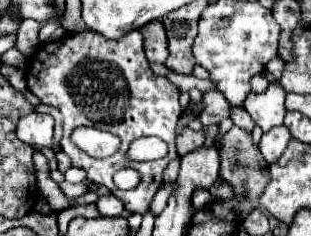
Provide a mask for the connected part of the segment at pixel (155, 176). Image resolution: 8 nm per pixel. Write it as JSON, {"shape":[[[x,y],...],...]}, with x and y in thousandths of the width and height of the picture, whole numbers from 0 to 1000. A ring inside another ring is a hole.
{"shape":[[[428,127],[383,169],[344,169],[312,136],[260,136],[190,178],[158,178],[151,195],[138,186],[100,246],[87,364],[138,441],[190,458],[209,492],[209,576],[196,619],[203,644],[228,661],[235,703],[260,703],[273,729],[286,729],[286,771],[344,788],[395,856],[402,890],[466,907],[498,814],[524,780],[524,720],[569,669],[563,534],[588,483],[588,458],[576,441],[582,390],[569,364],[486,305],[447,127]],[[254,534],[293,534],[383,576],[383,636],[350,669],[293,669],[228,602],[228,559]],[[453,576],[511,576],[524,602],[537,602],[537,661],[498,686],[415,695],[395,661],[415,610]],[[389,712],[434,712],[447,729],[453,771],[441,797],[389,814],[363,780],[363,737]]]}

